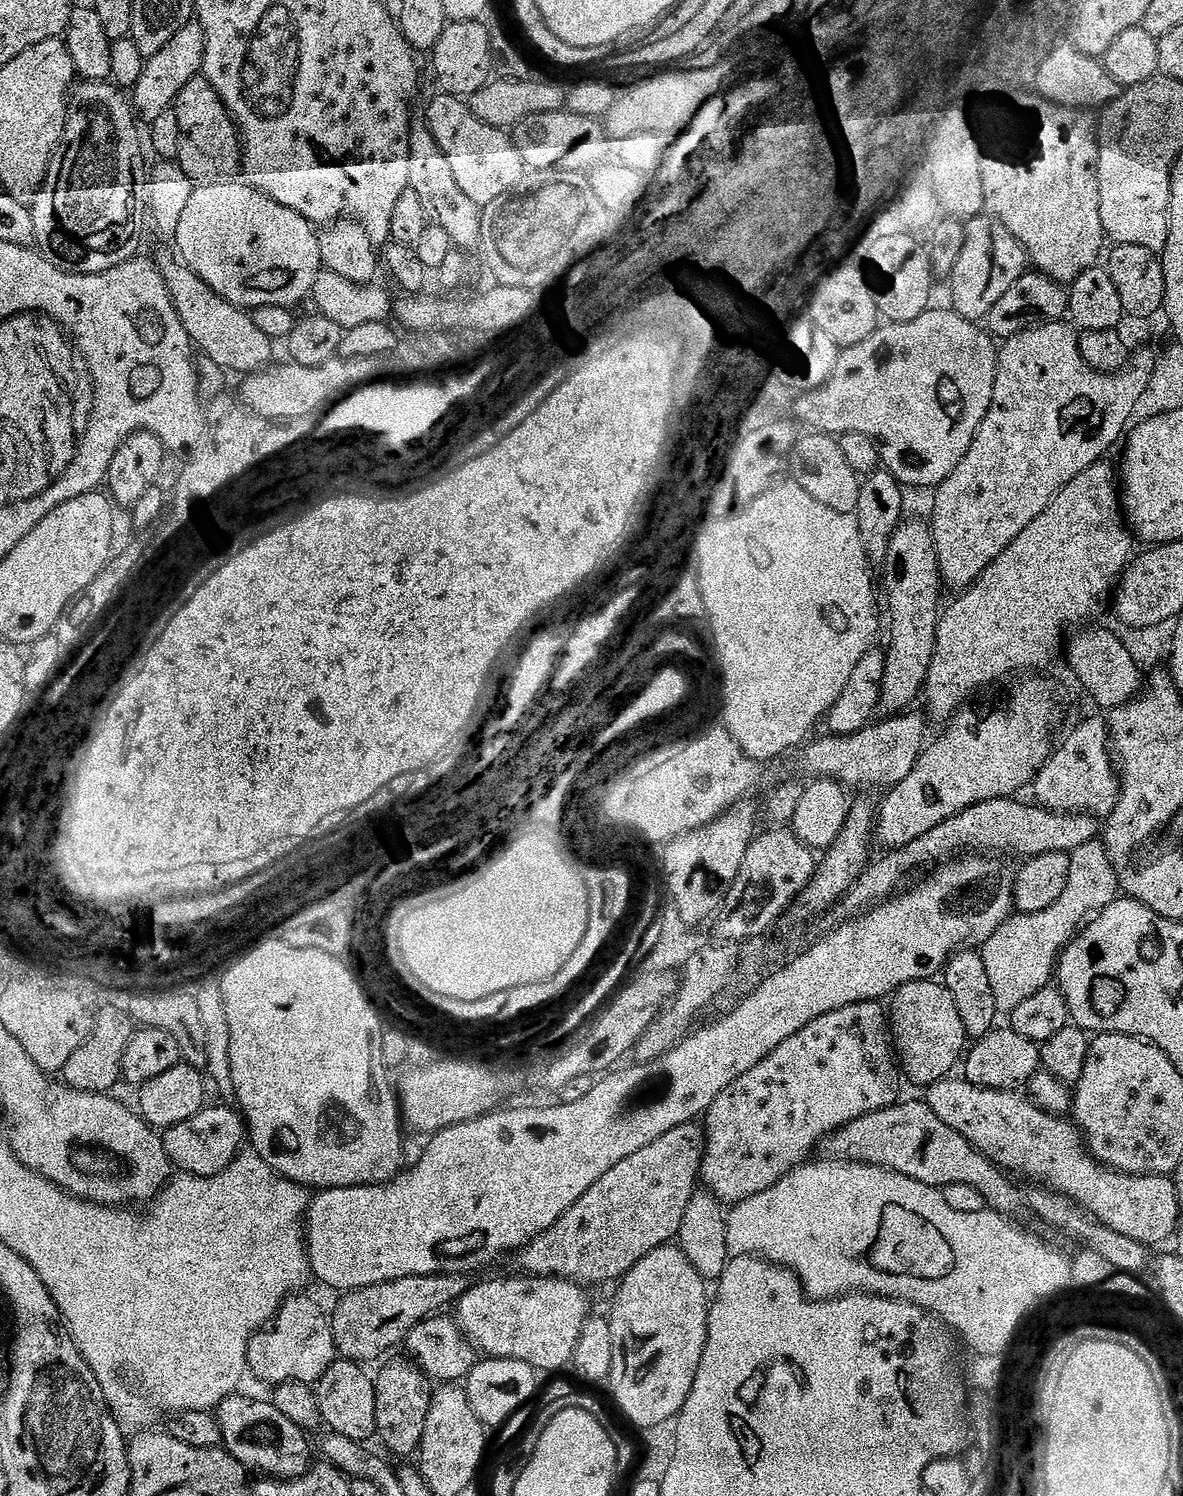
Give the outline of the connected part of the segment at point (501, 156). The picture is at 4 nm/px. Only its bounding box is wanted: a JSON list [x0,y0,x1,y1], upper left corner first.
[426,94,526,206]

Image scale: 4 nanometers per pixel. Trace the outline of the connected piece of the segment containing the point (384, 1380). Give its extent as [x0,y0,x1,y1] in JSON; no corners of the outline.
[375,1359,434,1457]

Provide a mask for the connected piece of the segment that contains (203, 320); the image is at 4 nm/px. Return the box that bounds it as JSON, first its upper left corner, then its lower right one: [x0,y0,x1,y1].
[154,249,273,376]

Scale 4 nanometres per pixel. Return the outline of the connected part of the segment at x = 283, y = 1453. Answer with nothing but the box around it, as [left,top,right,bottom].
[214,1394,314,1480]

